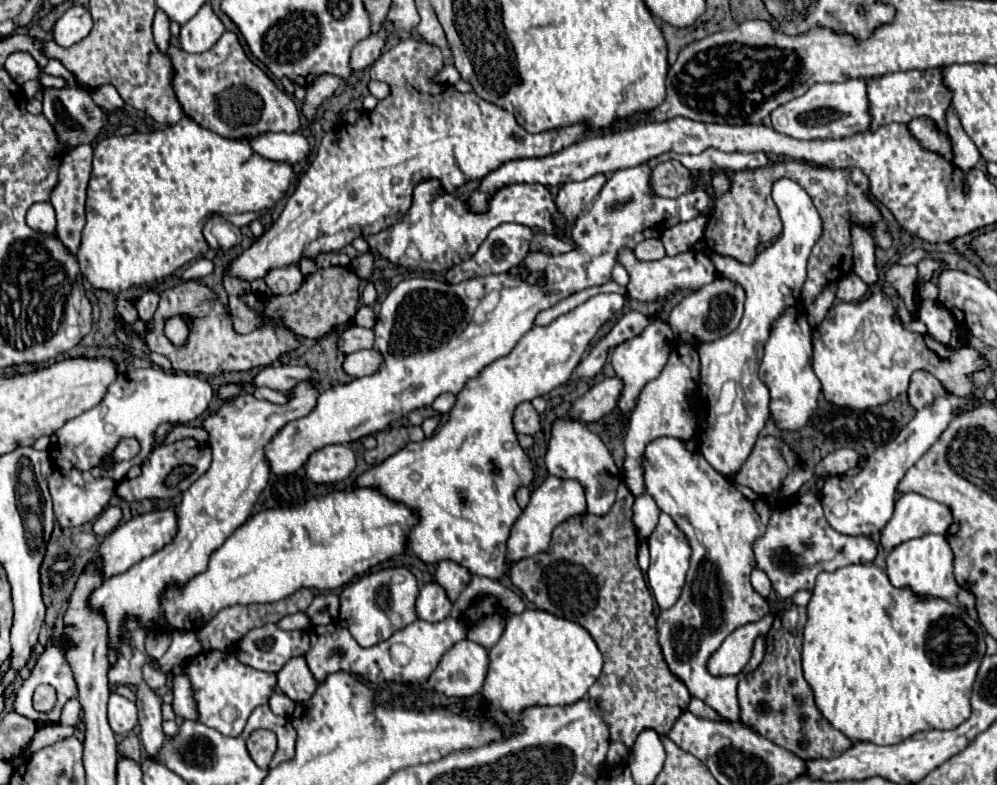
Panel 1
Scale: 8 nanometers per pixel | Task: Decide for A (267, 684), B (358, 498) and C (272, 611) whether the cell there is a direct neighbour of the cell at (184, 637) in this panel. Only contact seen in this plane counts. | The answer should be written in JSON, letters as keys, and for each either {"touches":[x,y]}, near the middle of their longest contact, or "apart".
{"A":{"touches":[192,658]},"B":{"touches":[184,629]},"C":{"touches":[199,641]}}

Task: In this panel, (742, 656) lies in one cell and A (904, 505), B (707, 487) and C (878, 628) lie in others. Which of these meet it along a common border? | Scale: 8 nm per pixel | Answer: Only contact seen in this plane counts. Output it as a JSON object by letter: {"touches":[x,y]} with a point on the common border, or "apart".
{"A":"apart","B":{"touches":[723,641]},"C":"apart"}

